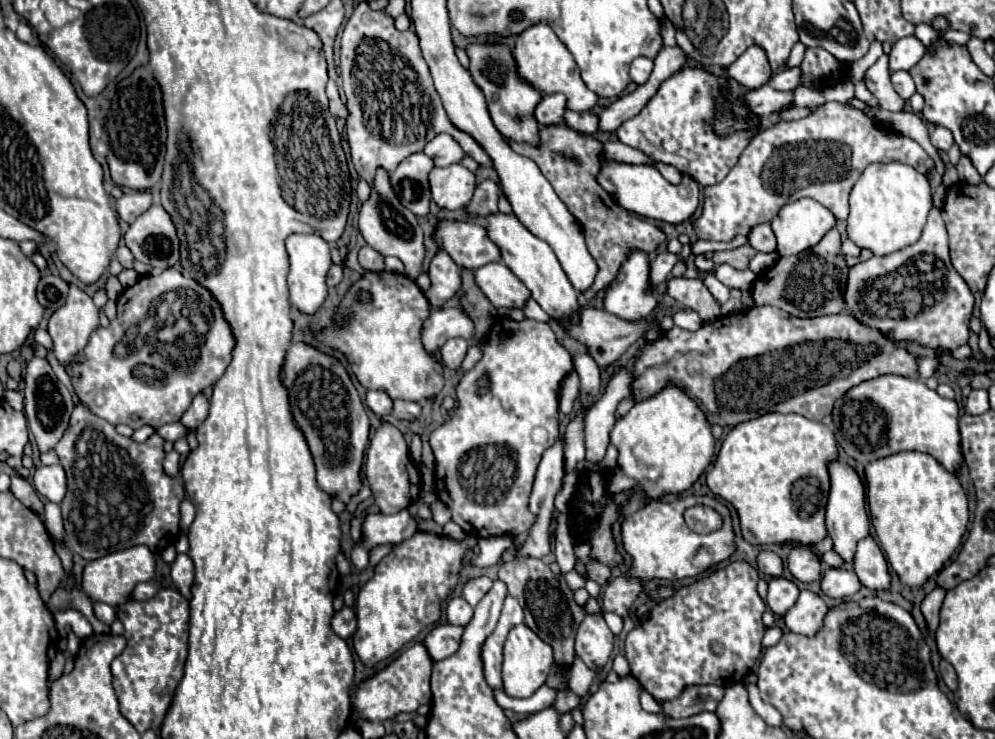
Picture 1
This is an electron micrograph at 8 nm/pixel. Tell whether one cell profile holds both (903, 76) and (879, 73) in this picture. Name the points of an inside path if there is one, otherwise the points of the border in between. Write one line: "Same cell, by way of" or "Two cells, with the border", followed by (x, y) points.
Two cells, with the border (890, 72), (890, 80), (893, 84), (893, 89), (895, 89), (895, 91), (905, 101)

